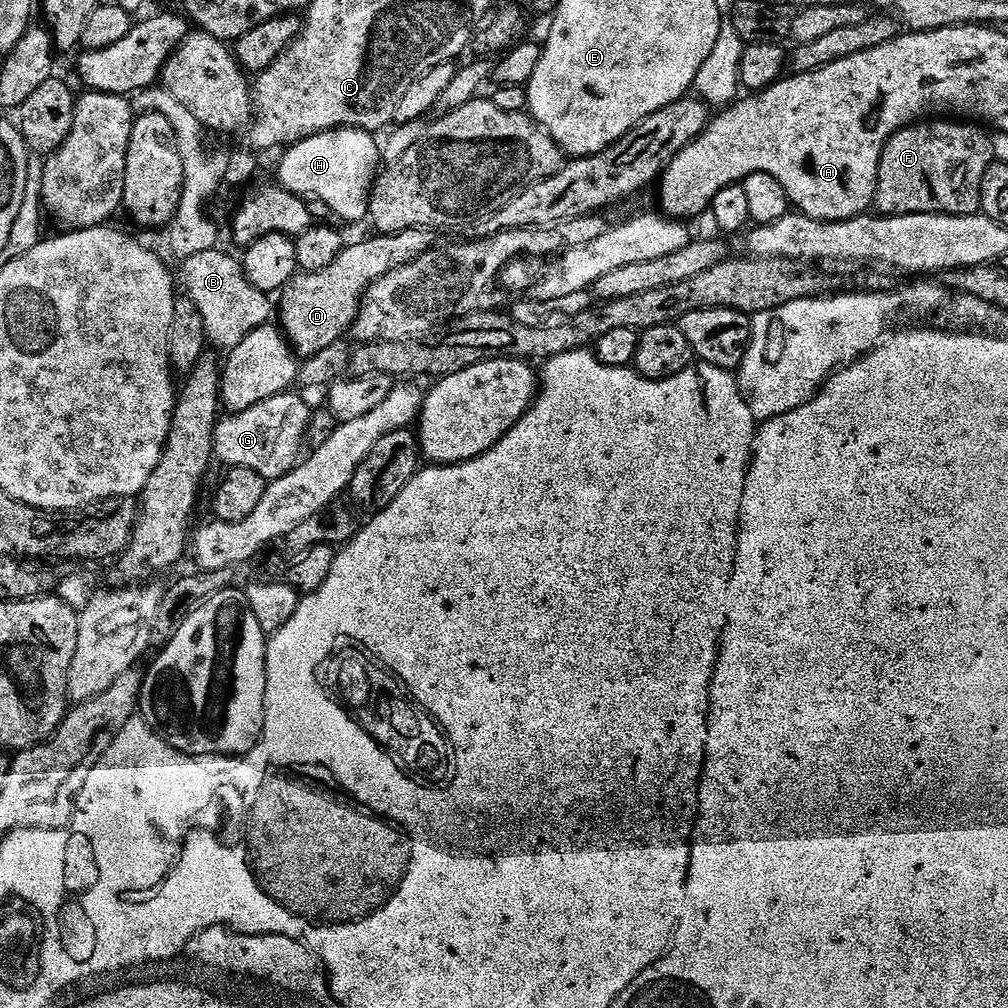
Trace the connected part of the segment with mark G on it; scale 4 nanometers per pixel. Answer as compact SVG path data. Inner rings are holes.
M289 390L280 396L266 398L241 412L225 415L216 425L216 433L213 435L215 459L228 464L229 469L245 468L258 473L274 466L286 466L288 469L296 467L298 462L292 459L290 444L293 438L298 440L303 433L307 433L314 412L308 409L302 397L294 393Z

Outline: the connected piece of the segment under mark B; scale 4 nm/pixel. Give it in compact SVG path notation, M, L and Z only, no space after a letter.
M219 247L194 254L183 261L184 288L186 295L193 300L194 306L204 319L207 339L218 343L224 350L231 350L254 330L269 323L274 316L274 300L269 293L263 292L248 280L243 263L228 252L220 252Z

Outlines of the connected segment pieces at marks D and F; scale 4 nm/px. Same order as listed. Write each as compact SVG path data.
M411 228L401 232L372 234L361 244L349 243L330 266L317 272L297 275L278 300L278 324L297 357L310 358L326 346L345 339L362 311L362 301L369 288L395 273L403 264L415 260L433 247L433 233L427 228Z
M932 118L895 132L884 143L880 155L875 211L883 217L923 212L958 216L979 213L980 183L987 168L994 163L993 137L988 137L983 130L972 122Z

